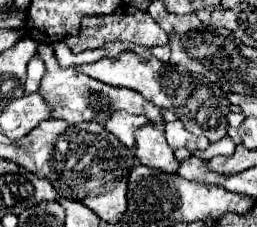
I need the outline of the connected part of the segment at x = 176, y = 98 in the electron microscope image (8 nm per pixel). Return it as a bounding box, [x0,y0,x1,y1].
[76,52,230,142]

